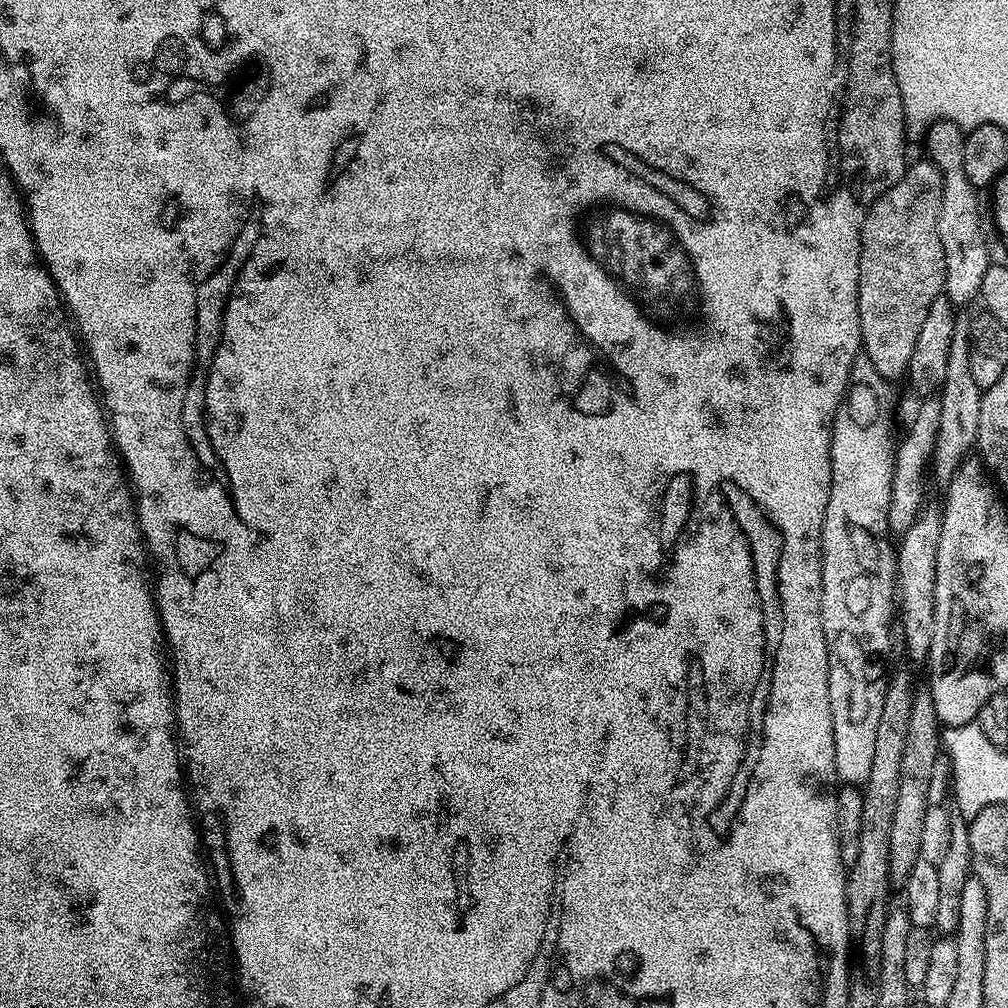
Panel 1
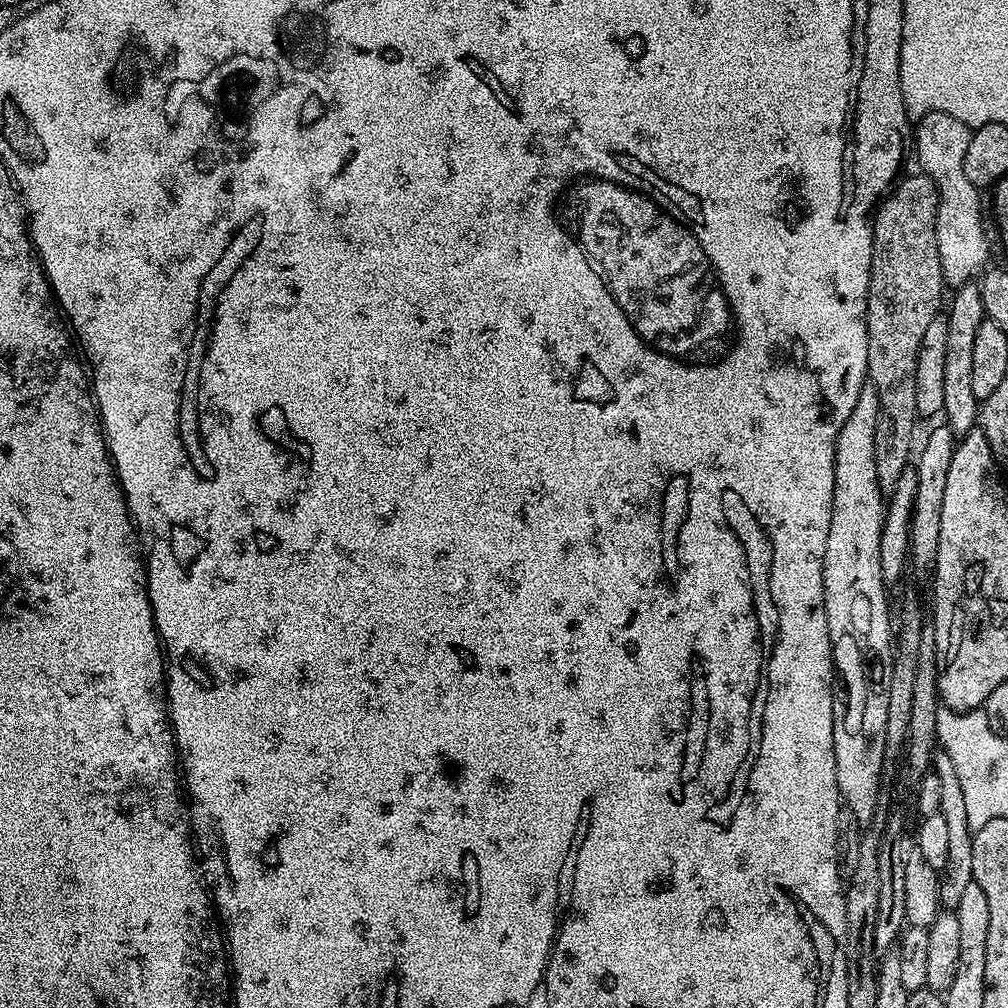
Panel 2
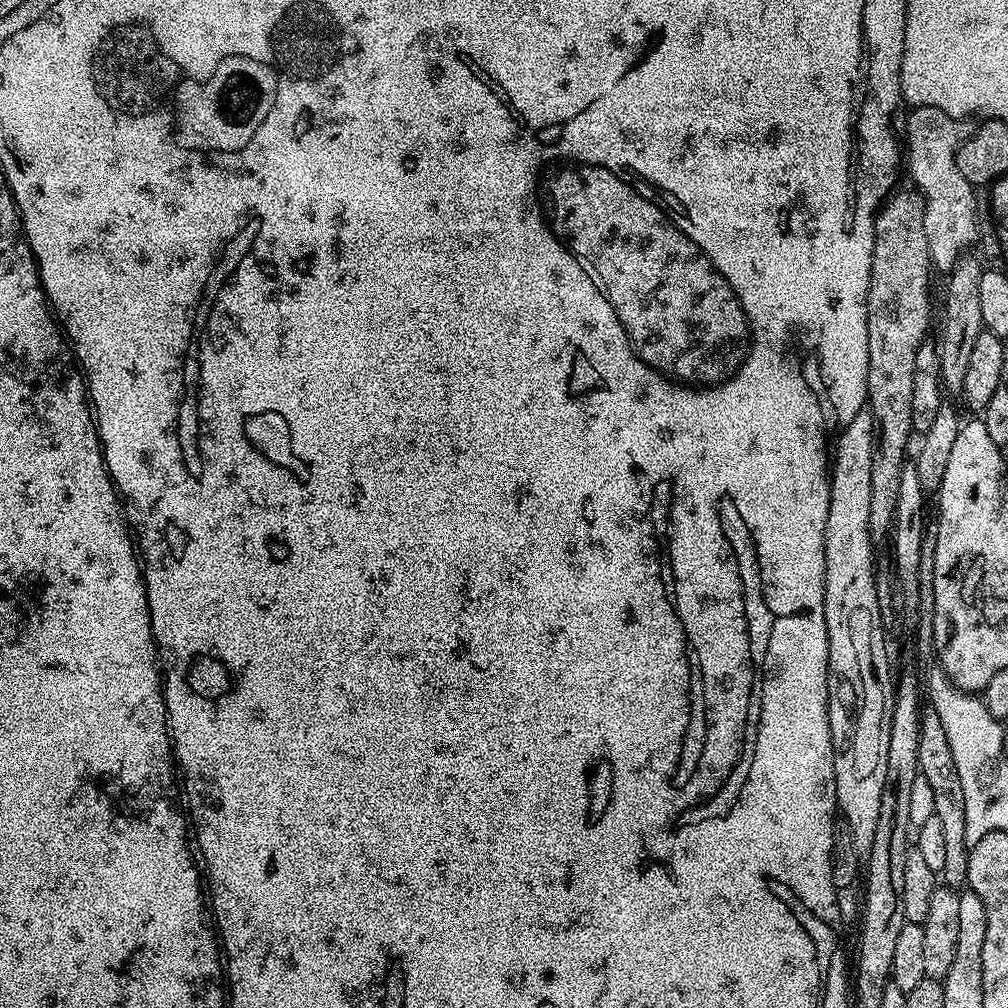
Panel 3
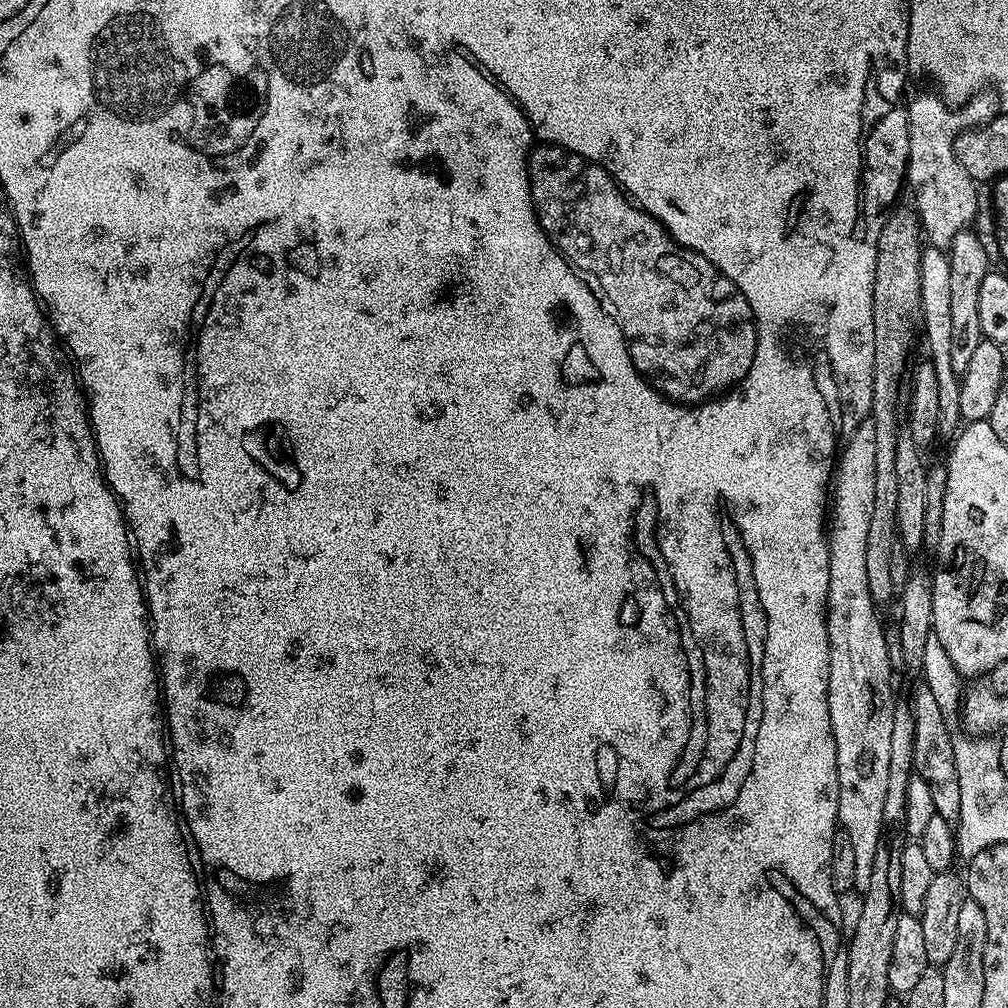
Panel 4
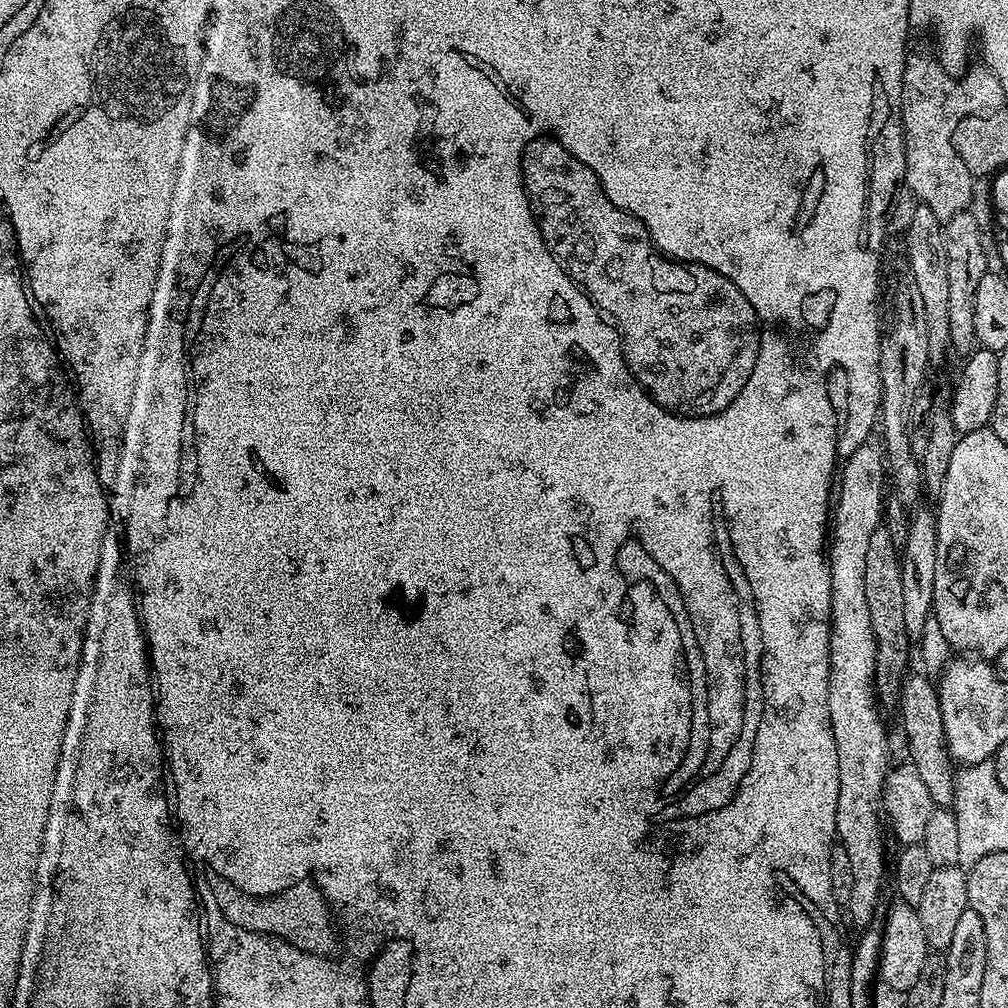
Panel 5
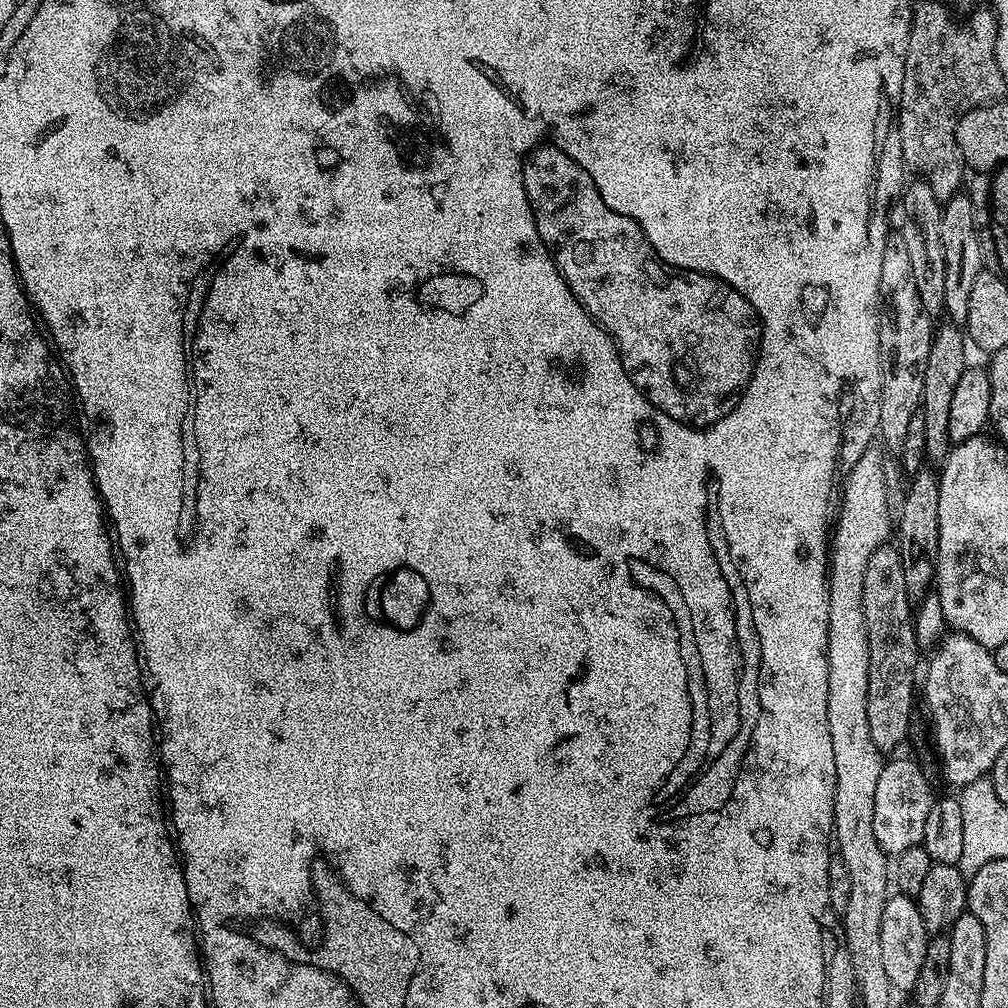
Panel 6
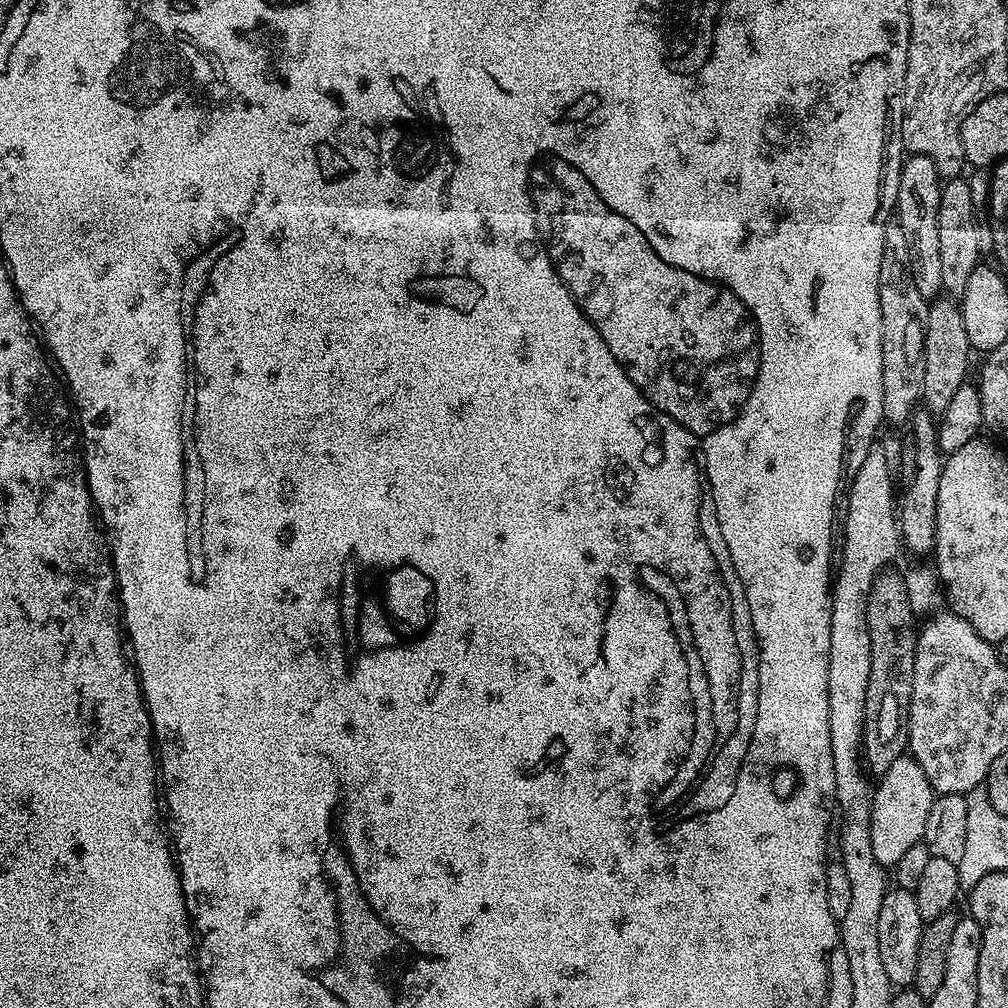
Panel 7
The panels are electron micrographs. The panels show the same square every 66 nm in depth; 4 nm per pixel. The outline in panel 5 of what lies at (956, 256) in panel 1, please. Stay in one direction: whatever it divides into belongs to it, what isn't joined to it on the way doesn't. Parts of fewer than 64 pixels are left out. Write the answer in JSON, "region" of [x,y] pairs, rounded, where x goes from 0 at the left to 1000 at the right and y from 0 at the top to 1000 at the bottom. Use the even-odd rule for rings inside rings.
{"region":[[[902,55],[897,61],[897,80],[895,81],[895,93],[893,94],[893,120],[897,126],[897,179],[899,187],[906,190],[912,201],[923,204],[927,212],[935,220],[946,216],[946,212],[957,209],[964,201],[964,181],[966,176],[962,169],[958,169],[958,161],[950,157],[946,149],[946,128],[950,121],[959,115],[975,115],[981,111],[990,111],[997,106],[998,93],[994,89],[994,81],[979,67],[961,66],[947,79],[945,72],[933,63],[928,55],[908,56]]]}

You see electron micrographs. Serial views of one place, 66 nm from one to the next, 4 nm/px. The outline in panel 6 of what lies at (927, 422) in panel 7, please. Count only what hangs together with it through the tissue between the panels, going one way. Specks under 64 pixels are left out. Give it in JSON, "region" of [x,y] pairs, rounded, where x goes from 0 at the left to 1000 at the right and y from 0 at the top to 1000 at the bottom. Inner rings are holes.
{"region":[[[918,462],[904,469],[894,516],[887,522],[887,536],[893,545],[895,565],[899,569],[899,585],[905,593],[916,592],[926,582],[929,573],[933,474],[924,467],[924,463]]]}

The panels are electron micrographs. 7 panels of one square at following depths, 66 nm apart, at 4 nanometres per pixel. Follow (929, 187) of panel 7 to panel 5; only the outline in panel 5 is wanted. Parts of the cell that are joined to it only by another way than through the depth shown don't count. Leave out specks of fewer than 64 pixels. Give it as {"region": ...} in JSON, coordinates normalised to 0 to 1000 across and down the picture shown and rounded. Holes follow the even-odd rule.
{"region":[[[915,201],[908,203],[905,215],[901,218],[901,227],[897,230],[897,246],[901,249],[900,269],[911,284],[911,293],[915,296],[915,309],[919,314],[919,332],[923,346],[922,362],[933,365],[942,354],[942,311],[941,311],[941,278],[938,268],[938,244],[937,243],[937,222]]]}

